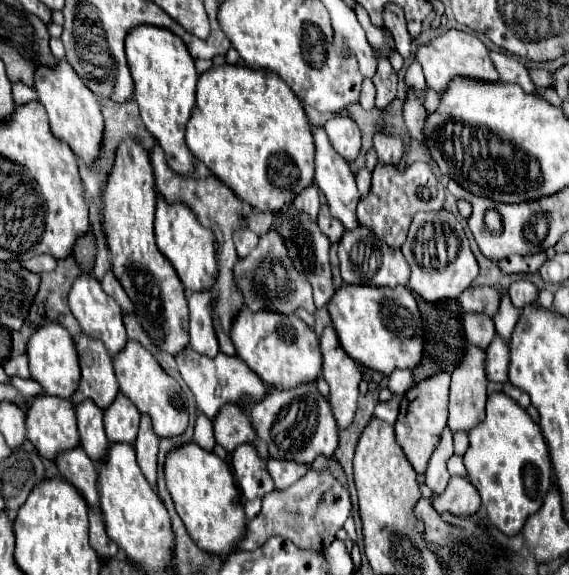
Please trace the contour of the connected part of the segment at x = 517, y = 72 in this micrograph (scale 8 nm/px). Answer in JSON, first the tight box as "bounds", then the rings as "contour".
{"bounds":[491,53,535,93],"contour":[[[491,53],[491,61],[493,61],[495,69],[499,71],[503,83],[519,83],[525,93],[535,91],[535,85],[533,85],[531,77],[529,77],[529,71],[527,71],[527,67],[523,63],[519,63],[513,57],[507,57],[503,53]]]}

